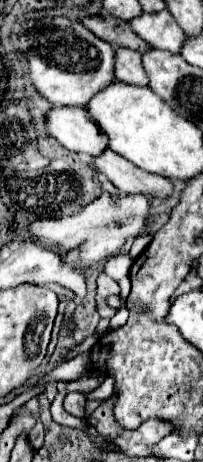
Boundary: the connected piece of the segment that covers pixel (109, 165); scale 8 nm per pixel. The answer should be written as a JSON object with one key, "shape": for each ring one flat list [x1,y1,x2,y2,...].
{"shape":[[110,148,100,152,100,156,94,156,92,166,96,172,102,172,120,192,128,194,142,192,160,198,166,198,172,192,172,184,168,178,136,168,132,162,120,158]]}

